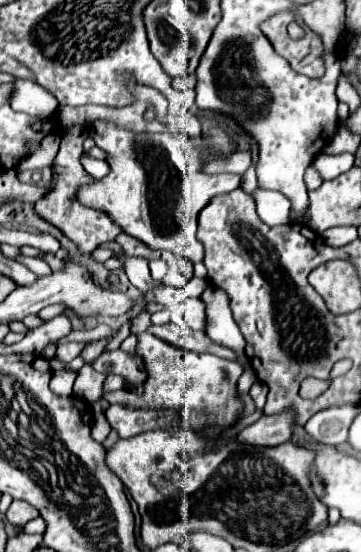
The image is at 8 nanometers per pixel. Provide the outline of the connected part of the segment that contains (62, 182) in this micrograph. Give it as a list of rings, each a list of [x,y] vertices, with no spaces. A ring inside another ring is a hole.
[[[74,125],[65,130],[61,135],[61,143],[54,164],[56,166],[52,189],[48,195],[44,195],[44,199],[40,199],[36,203],[36,213],[40,217],[44,217],[46,221],[50,221],[52,225],[56,225],[68,239],[72,239],[84,253],[94,251],[100,243],[104,241],[114,241],[116,235],[122,233],[122,229],[112,223],[112,219],[104,213],[94,213],[92,209],[84,207],[78,203],[76,199],[76,187],[82,183],[90,183],[90,177],[83,169],[80,157],[83,153],[83,141],[90,135],[88,131],[82,129],[79,125]]]

